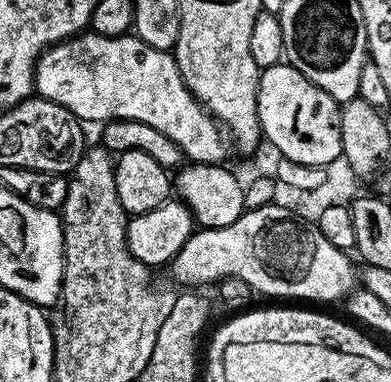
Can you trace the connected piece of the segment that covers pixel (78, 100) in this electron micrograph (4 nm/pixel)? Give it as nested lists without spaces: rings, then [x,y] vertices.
[[[85,31],[51,45],[36,61],[34,89],[46,100],[66,107],[84,123],[150,123],[154,131],[162,131],[162,135],[179,145],[181,154],[195,164],[219,165],[228,153],[221,126],[186,87],[175,56],[142,43],[135,35],[107,37]]]

